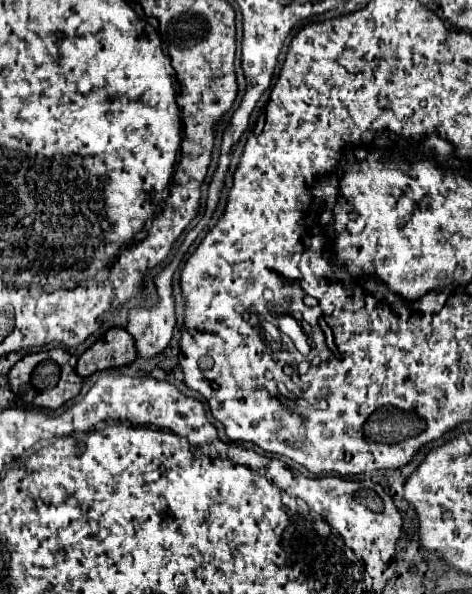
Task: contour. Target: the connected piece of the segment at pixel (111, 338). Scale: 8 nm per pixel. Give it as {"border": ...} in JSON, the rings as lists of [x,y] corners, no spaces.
{"border":[[[111,327],[103,339],[93,343],[77,361],[77,373],[81,377],[89,377],[95,371],[109,369],[109,367],[123,367],[133,363],[137,357],[137,349],[133,343],[133,337],[121,329]]]}

